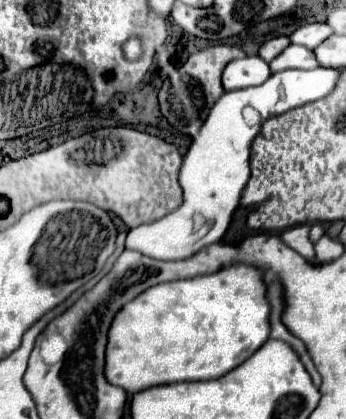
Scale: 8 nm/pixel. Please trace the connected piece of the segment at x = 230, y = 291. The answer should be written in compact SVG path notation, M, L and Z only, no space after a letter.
M232 263L210 275L160 283L126 303L114 317L106 347L106 379L136 393L160 383L216 379L252 357L270 337L270 303L264 273L254 265Z

